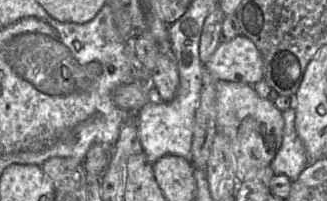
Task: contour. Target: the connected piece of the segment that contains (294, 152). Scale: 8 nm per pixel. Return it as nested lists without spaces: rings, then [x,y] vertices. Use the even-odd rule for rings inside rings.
[[[291,96],[291,108],[283,111],[284,129],[281,147],[271,163],[275,175],[285,175],[292,182],[309,166],[304,144],[295,129],[296,99]]]

